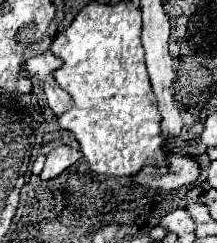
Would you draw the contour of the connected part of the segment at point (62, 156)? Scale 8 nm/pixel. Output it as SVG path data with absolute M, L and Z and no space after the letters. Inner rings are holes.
M58 146L58 148L50 150L50 154L46 156L46 164L44 164L40 178L42 180L56 178L58 174L62 174L66 168L70 168L78 160L80 160L78 146Z

